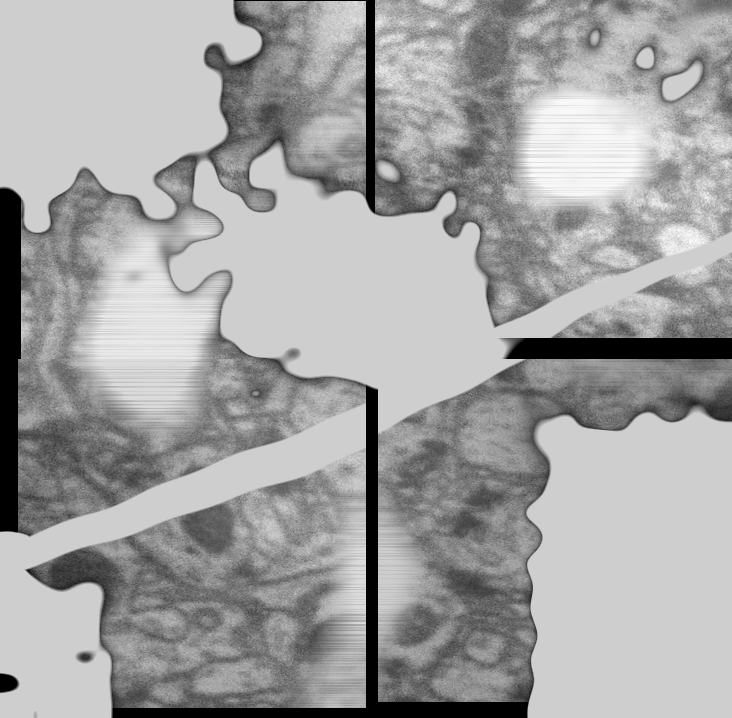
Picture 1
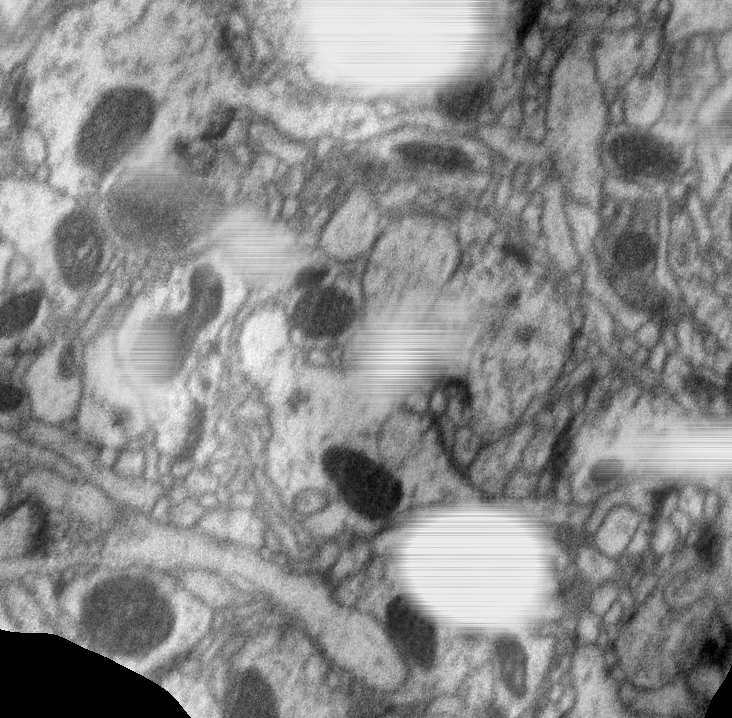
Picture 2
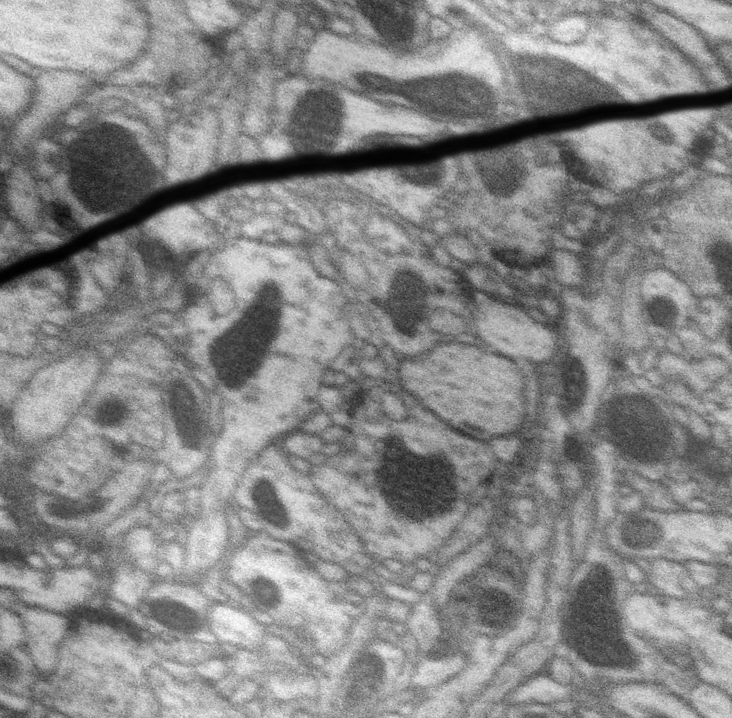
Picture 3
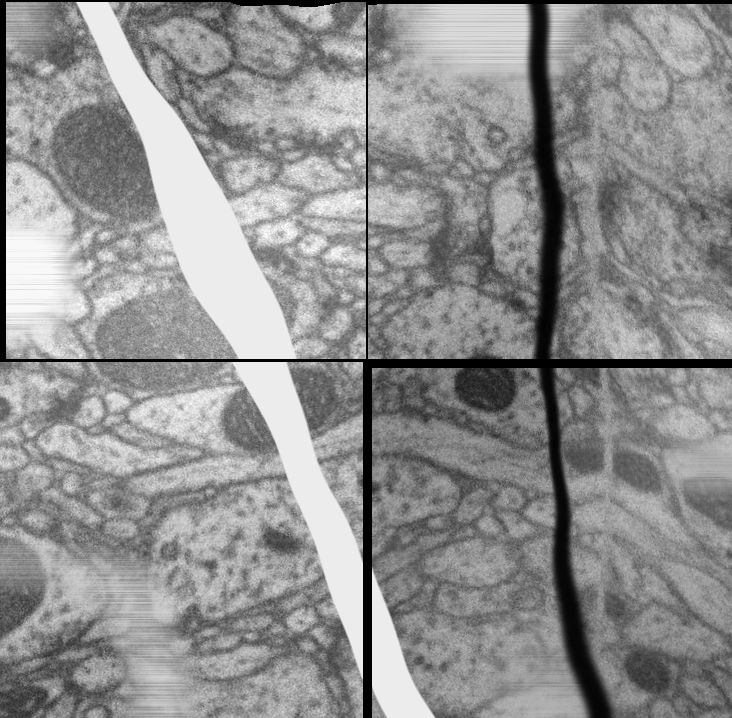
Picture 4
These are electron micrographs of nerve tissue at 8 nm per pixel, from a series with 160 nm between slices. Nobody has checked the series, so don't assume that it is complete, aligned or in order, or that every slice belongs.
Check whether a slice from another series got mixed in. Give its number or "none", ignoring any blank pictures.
4

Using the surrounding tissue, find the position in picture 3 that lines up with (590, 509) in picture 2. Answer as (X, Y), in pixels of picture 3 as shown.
(231, 585)

